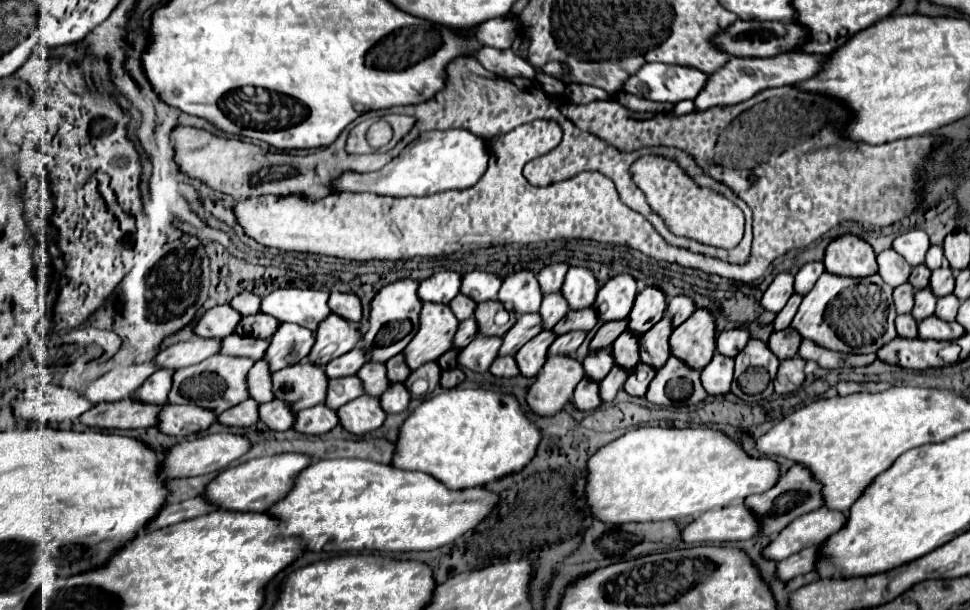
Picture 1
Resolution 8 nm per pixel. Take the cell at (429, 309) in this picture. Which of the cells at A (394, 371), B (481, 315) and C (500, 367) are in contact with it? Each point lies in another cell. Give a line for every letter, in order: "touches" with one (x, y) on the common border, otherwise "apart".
A: touches (405, 362)
B: apart
C: apart

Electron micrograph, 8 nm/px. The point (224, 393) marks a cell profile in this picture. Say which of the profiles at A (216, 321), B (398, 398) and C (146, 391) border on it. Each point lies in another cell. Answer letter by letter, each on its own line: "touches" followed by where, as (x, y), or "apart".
A: apart
B: apart
C: touches (170, 386)

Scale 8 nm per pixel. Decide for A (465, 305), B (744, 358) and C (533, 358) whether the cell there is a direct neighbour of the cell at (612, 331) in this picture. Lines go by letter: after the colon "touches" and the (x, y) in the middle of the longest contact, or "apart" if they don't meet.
A: apart
B: apart
C: apart

